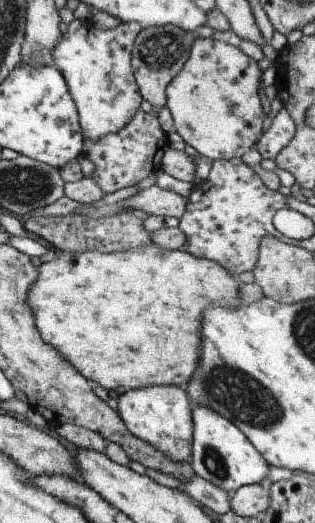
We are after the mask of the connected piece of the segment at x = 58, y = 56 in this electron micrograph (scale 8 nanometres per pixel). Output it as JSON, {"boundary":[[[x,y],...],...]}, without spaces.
{"boundary":[[[90,18],[84,21],[74,19],[67,24],[65,35],[59,36],[59,41],[55,43],[55,47],[51,49],[51,59],[53,65],[63,75],[67,89],[75,109],[77,109],[77,121],[79,121],[79,129],[81,129],[82,139],[89,141],[97,141],[107,133],[115,133],[123,129],[135,112],[139,110],[142,97],[137,91],[137,86],[133,77],[133,69],[130,63],[130,51],[133,47],[133,40],[136,36],[136,30],[128,24],[119,24],[111,29],[97,29],[91,22]]]}

